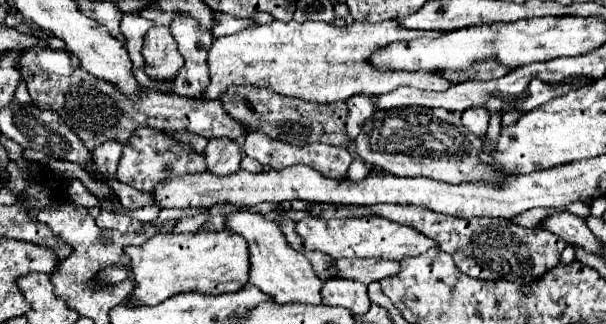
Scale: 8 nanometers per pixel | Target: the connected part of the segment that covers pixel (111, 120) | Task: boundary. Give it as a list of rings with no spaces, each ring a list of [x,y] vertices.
[[[40,46],[26,48],[16,64],[32,100],[40,108],[52,108],[54,112],[58,112],[64,122],[68,122],[68,126],[82,138],[88,150],[94,150],[106,140],[118,140],[120,144],[126,144],[132,130],[138,126],[150,126],[166,132],[186,130],[204,138],[226,136],[230,140],[236,140],[244,136],[244,126],[224,112],[220,100],[190,100],[178,98],[170,92],[142,88],[144,98],[132,102],[130,98],[124,98],[124,94],[120,94],[116,86],[100,78],[92,78],[86,70],[80,70],[78,58],[68,50],[52,50]]]

